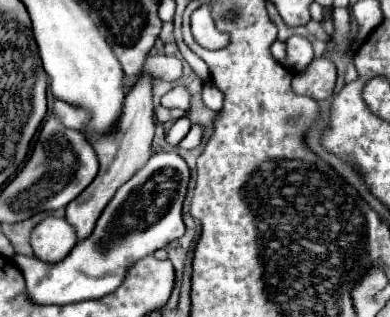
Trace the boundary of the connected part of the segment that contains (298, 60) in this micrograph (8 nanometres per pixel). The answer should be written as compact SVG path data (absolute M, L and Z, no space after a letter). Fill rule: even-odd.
M292 35L288 41L288 55L286 55L286 67L292 67L294 71L302 71L310 65L310 61L314 59L314 49L312 43L306 37L298 37Z

